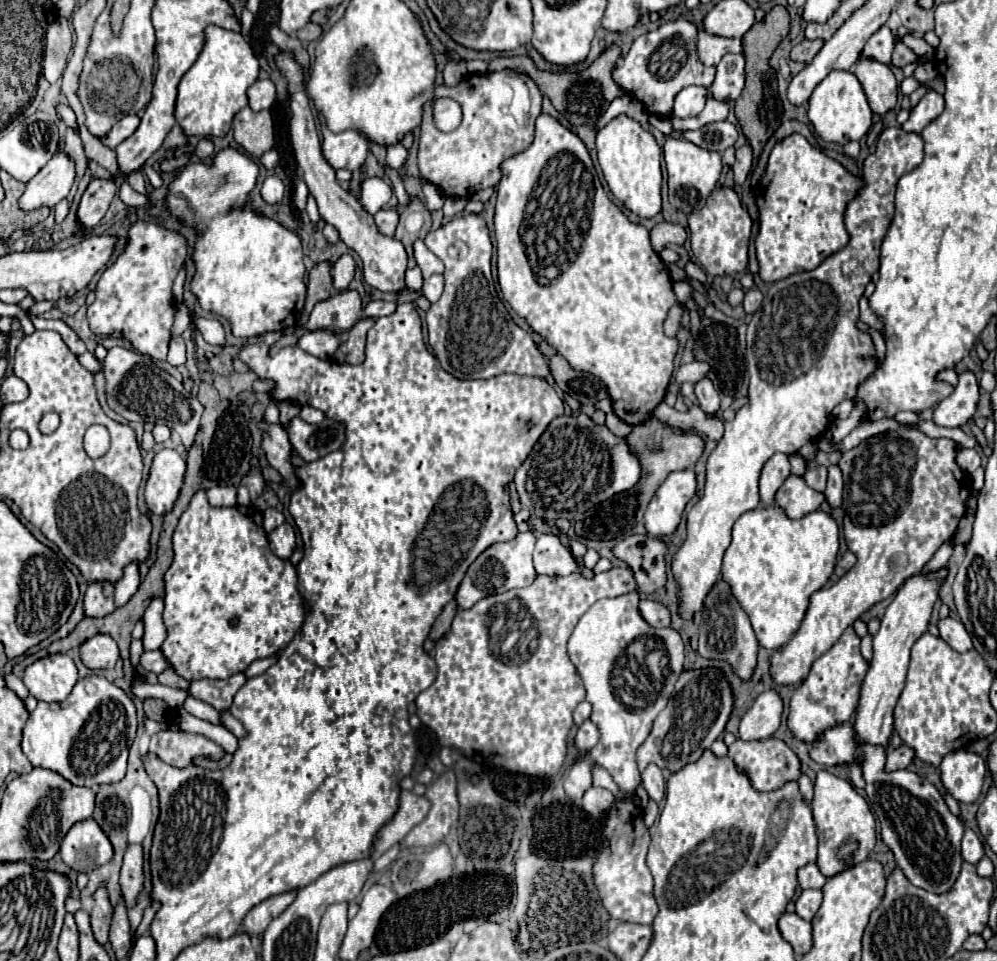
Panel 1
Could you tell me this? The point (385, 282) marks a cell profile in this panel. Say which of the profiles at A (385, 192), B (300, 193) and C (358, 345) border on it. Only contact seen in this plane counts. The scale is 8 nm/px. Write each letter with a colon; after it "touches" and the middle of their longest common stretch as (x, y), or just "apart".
A: touches (365, 208)
B: touches (305, 183)
C: apart

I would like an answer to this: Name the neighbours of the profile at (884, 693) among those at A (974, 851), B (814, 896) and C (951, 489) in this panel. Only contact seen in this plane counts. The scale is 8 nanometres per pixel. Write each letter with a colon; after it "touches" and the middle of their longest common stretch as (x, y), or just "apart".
A: apart
B: apart
C: touches (910, 577)

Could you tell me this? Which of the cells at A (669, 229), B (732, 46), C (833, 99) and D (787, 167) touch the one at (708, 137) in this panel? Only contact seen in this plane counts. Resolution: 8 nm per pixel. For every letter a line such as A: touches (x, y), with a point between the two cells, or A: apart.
A: apart
B: apart
C: apart
D: apart

